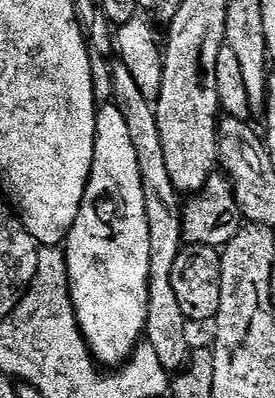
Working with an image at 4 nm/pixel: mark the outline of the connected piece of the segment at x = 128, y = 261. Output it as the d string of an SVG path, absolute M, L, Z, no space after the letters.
M110 102L98 108L94 165L90 171L90 181L82 199L80 214L72 230L66 235L65 248L66 272L70 275L68 295L79 325L86 326L90 320L90 332L88 328L86 336L90 354L99 365L121 365L133 356L135 348L143 339L152 316L152 307L149 292L149 226L140 162L132 134L128 132L125 114L117 103Z

